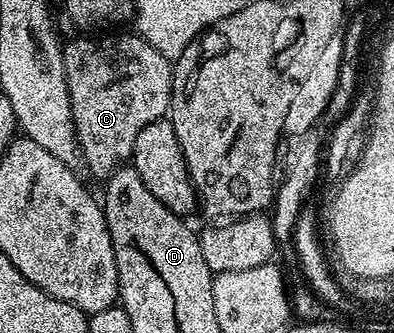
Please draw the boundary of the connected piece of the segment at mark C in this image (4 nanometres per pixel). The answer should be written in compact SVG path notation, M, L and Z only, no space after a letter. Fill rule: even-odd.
M116 31L113 37L104 37L108 35L80 35L84 37L76 37L72 42L64 45L64 70L66 71L66 83L70 91L70 103L72 104L72 118L74 119L74 127L78 135L78 143L80 144L80 155L82 158L83 168L89 169L94 176L100 179L106 179L112 172L119 169L125 164L134 153L134 139L138 139L142 127L146 127L150 123L161 120L171 110L172 107L172 70L173 62L166 55L162 55L162 51L154 51L154 47L150 47L150 43L146 43L146 39L142 39L135 32L120 33L124 31Z

